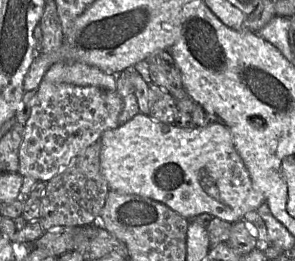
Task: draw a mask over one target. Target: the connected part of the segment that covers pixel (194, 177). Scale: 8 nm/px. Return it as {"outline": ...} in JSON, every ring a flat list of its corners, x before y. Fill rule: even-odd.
{"outline":[[143,113,136,114,128,122,106,130,99,139,100,169,110,190,148,197,161,202,183,216,193,219,208,213,230,223,242,220,249,211,265,202,235,149,230,131,223,123,207,127,180,128,174,124,156,121]]}

